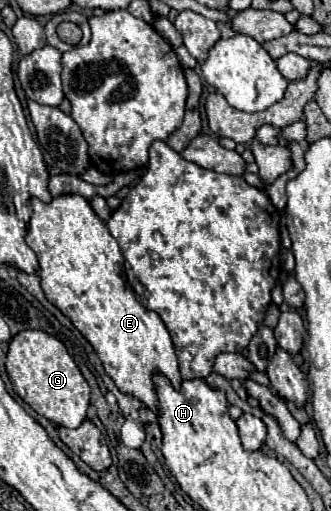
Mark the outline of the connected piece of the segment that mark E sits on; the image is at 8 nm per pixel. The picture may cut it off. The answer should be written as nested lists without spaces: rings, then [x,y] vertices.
[[[60,194],[54,196],[50,202],[42,202],[38,198],[30,198],[32,218],[28,222],[26,230],[26,244],[34,250],[38,258],[38,270],[40,286],[56,308],[64,316],[72,320],[72,324],[80,330],[80,334],[92,344],[98,358],[104,364],[106,374],[114,380],[114,384],[126,392],[144,402],[150,410],[156,412],[156,390],[152,382],[152,374],[160,372],[166,374],[166,378],[172,382],[174,388],[180,388],[180,370],[178,370],[178,358],[174,354],[174,346],[170,340],[170,334],[160,320],[160,316],[148,308],[144,308],[134,290],[126,282],[124,274],[124,258],[118,248],[118,242],[108,232],[106,224],[94,214],[90,202],[82,198],[80,194]]]

